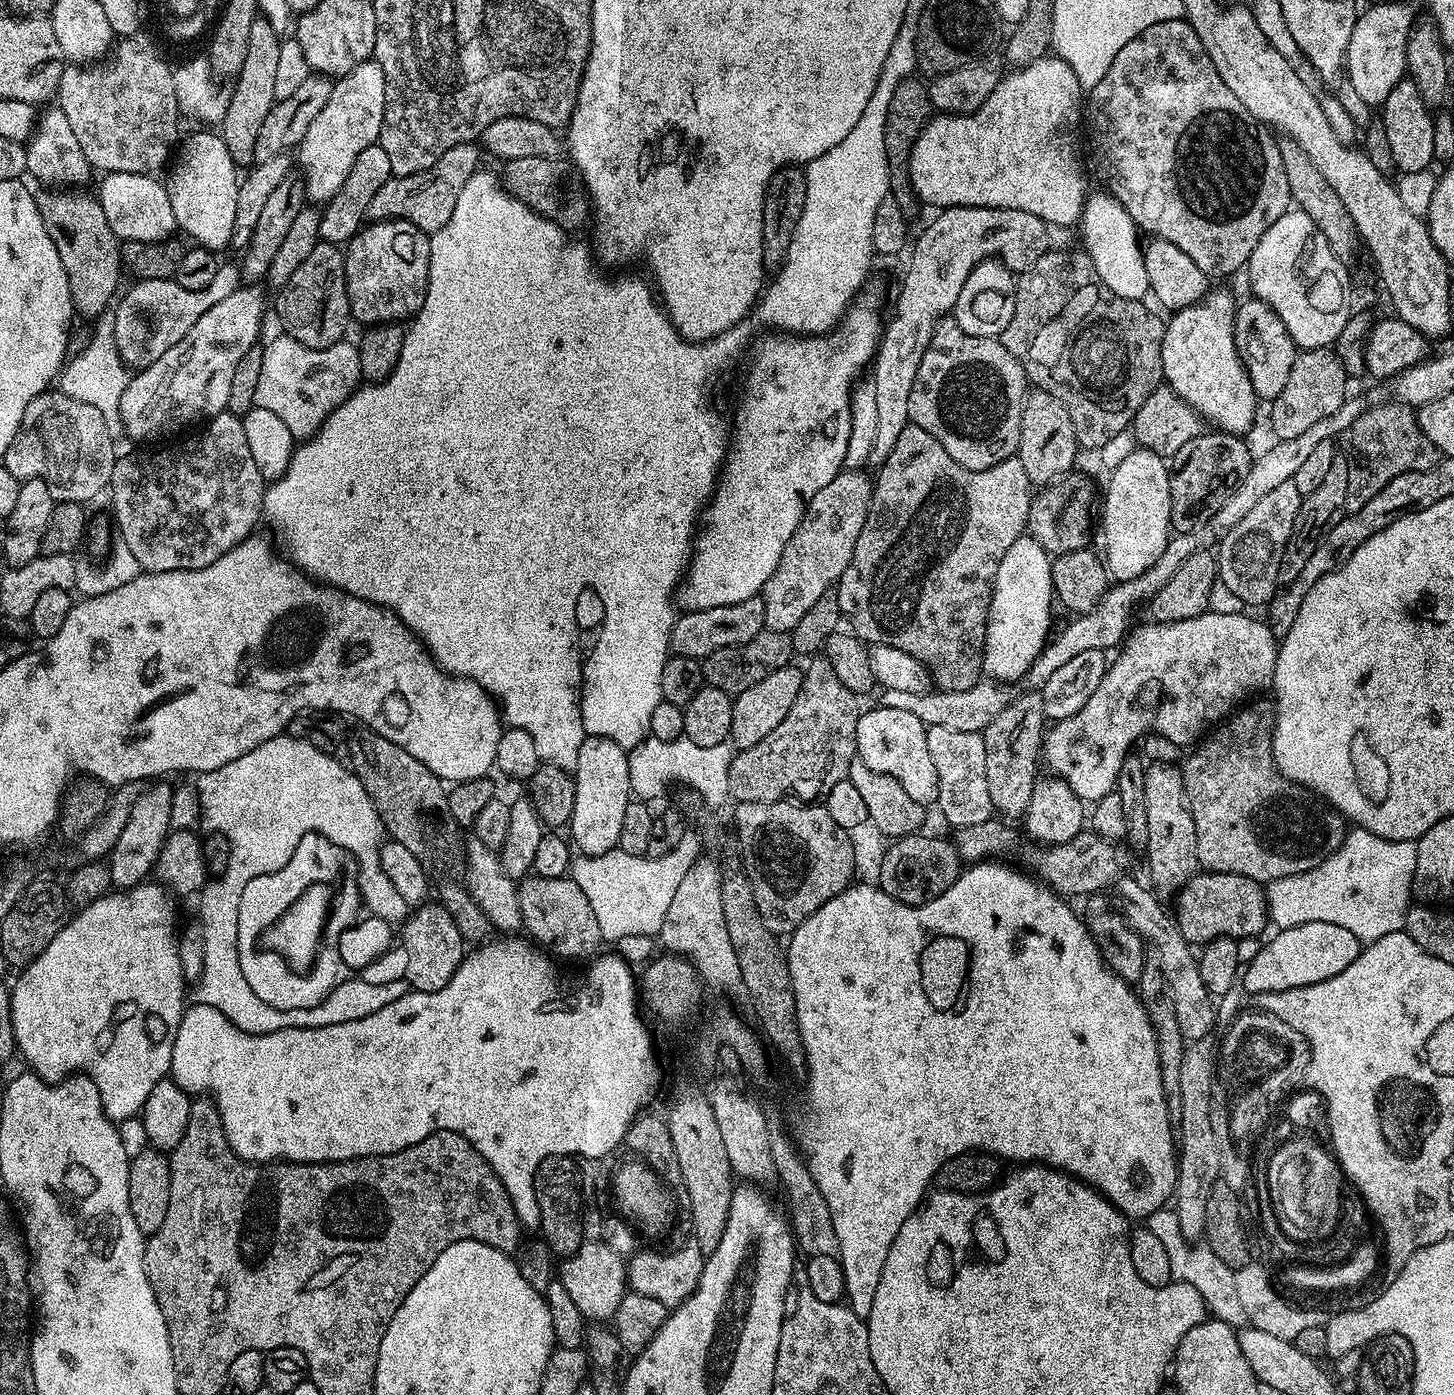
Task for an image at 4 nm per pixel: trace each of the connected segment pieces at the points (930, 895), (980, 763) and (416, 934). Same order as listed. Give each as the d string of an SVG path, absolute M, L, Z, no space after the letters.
M913 834L891 841L888 853L880 860L880 880L878 886L890 898L903 904L922 905L938 898L959 878L962 861L955 843L951 839L943 840L940 836Z
M927 725L926 746L930 746L930 758L938 769L938 798L936 804L944 820L953 829L978 826L993 819L994 809L990 798L990 785L986 782L986 742L979 732L954 730L948 726Z
M425 902L403 921L403 928L402 945L410 961L407 963L404 976L407 987L418 992L442 990L442 986L446 986L446 982L454 978L458 966L466 955L466 941L462 938L462 934L458 934L454 918L450 918L443 904Z

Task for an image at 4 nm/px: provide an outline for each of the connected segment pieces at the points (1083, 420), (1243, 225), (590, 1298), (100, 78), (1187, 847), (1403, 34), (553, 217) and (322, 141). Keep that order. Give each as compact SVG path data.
M1049 250L1046 254L1042 254L1042 258L1038 258L1038 262L1034 262L1030 271L1023 273L1016 281L1014 318L1010 318L1010 326L1006 326L1006 330L999 336L999 340L1006 346L1006 350L1010 350L1010 354L1014 354L1014 358L1018 358L1029 381L1039 391L1054 394L1054 398L1058 398L1058 402L1062 402L1062 406L1066 406L1066 414L1070 414L1070 422L1074 422L1076 442L1081 449L1098 450L1102 446L1106 446L1106 442L1110 442L1110 438L1114 438L1114 434L1129 431L1132 427L1132 419L1138 414L1138 410L1142 410L1142 402L1146 402L1146 398L1150 398L1150 394L1154 394L1154 390L1161 387L1164 378L1162 338L1166 320L1159 311L1151 312L1146 305L1144 300L1131 300L1114 294L1114 290L1110 290L1110 286L1106 286L1106 282L1102 282L1098 270L1094 270L1094 262L1083 250L1077 250L1077 252Z
M1171 20L1170 22L1158 22L1154 26L1146 26L1138 38L1130 38L1122 50L1118 50L1118 55L1114 62L1110 62L1110 70L1106 70L1102 82L1090 90L1092 101L1087 101L1086 112L1092 115L1092 160L1096 163L1096 172L1100 175L1100 180L1105 189L1110 190L1116 201L1123 206L1126 214L1136 223L1137 229L1141 233L1149 232L1149 237L1174 242L1178 250L1183 250L1190 258L1194 258L1194 263L1198 265L1198 270L1202 270L1209 278L1216 276L1228 276L1231 272L1236 272L1247 265L1250 254L1254 254L1254 246L1290 210L1292 195L1290 194L1290 182L1286 182L1286 170L1282 166L1282 154L1277 137L1273 135L1267 127L1255 120L1238 102L1238 98L1222 82L1222 77L1218 70L1214 70L1214 62L1210 62L1210 54L1206 54L1206 46L1198 39L1198 34L1188 24L1187 20Z
M586 1242L574 1255L567 1257L561 1264L564 1265L561 1268L559 1265L558 1279L566 1290L566 1294L574 1298L574 1306L578 1306L581 1316L589 1321L596 1320L592 1322L611 1321L629 1291L625 1257L615 1253L604 1242L598 1242L598 1244Z
M140 38L121 39L111 49L110 55L99 62L87 66L65 67L60 79L58 107L70 121L70 127L78 137L78 146L82 146L82 152L86 154L89 165L95 171L97 168L100 174L121 172L147 176L159 173L159 168L164 163L169 163L181 135L182 113L174 90L173 65L168 65L150 45L143 44Z
M1152 764L1145 774L1145 782L1147 830L1150 834L1146 857L1152 871L1150 884L1157 893L1175 894L1190 877L1196 875L1200 862L1198 834L1184 793L1184 774L1179 767L1170 764Z
M1376 4L1357 15L1354 30L1350 34L1344 68L1347 84L1354 86L1362 102L1373 106L1383 105L1390 90L1394 90L1399 80L1405 79L1406 46L1413 27L1412 12L1404 4Z
M551 156L509 160L503 168L502 180L508 191L530 210L554 222L569 234L575 233L575 228L582 227L587 220L589 223L590 213L593 211L592 201L588 199L588 187L584 185L584 179L580 177L575 164L567 159Z
M375 58L362 61L333 83L330 99L326 106L322 106L314 122L310 122L310 130L306 130L298 145L298 168L301 168L304 195L313 205L327 204L338 190L342 190L342 182L346 182L354 166L354 158L358 158L366 146L379 141L385 110L386 82L382 66L378 66Z

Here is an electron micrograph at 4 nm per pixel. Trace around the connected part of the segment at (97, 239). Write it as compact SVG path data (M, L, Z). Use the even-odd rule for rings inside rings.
M52 186L48 192L39 193L36 196L36 205L42 214L42 222L46 226L46 234L58 246L58 258L62 258L62 270L66 270L66 278L70 286L70 298L72 307L80 312L89 322L103 317L104 312L117 299L116 287L120 284L120 272L122 273L122 261L120 259L121 241L110 230L110 222L106 222L106 214L102 214L102 206L95 195L87 196L84 190L69 190L64 186Z

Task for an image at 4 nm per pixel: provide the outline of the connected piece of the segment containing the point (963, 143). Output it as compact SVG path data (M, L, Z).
M1055 54L1043 56L1041 60L1030 62L1024 68L1009 71L998 82L996 89L982 102L977 112L971 114L936 114L929 119L927 126L918 134L914 142L914 150L910 154L908 163L908 181L917 201L924 204L933 204L933 209L946 208L1009 208L1010 210L1027 210L1030 214L1038 214L1045 224L1056 228L1068 228L1079 225L1080 215L1084 212L1084 201L1090 195L1088 180L1084 177L1084 164L1080 161L1080 136L1076 131L1080 128L1080 112L1082 116L1082 89L1074 70L1065 60Z

